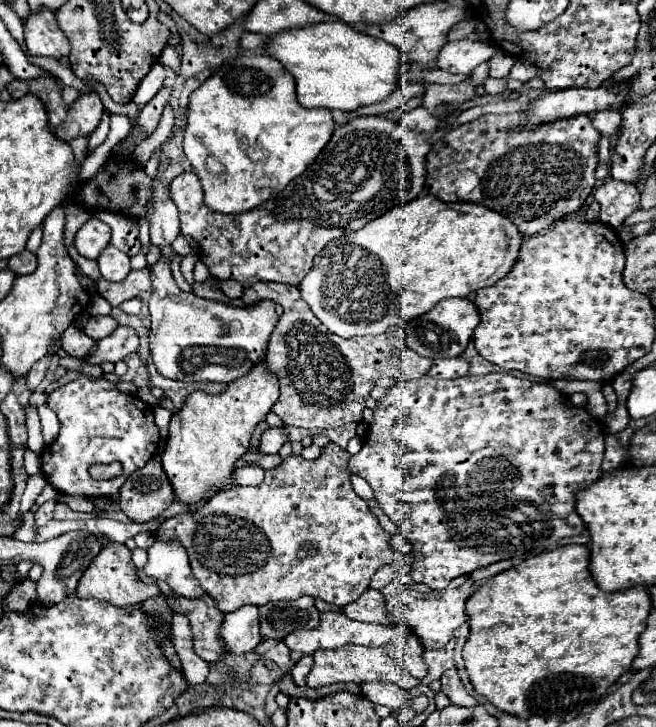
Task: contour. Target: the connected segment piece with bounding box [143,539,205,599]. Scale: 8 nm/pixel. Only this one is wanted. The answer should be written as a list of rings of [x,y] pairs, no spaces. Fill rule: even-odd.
[[[157,539],[149,549],[149,561],[145,565],[145,573],[153,579],[165,581],[177,595],[183,597],[201,597],[205,591],[199,587],[199,581],[193,577],[187,551],[181,547],[179,539]]]

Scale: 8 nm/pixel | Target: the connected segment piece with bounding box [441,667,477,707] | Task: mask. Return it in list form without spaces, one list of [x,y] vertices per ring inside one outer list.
[[[455,667],[453,669],[447,669],[441,675],[441,685],[443,685],[443,693],[449,697],[449,701],[453,705],[461,705],[461,707],[475,707],[477,705],[477,699],[471,697],[465,691],[465,687],[463,687],[463,683],[461,683]]]

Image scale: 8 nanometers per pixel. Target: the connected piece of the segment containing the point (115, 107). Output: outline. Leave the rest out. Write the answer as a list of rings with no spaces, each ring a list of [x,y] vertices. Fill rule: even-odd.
[[[86,82],[86,84],[92,89],[96,90],[98,94],[101,96],[102,103],[104,104],[104,107],[106,110],[113,113],[119,113],[123,115],[127,115],[131,121],[135,121],[138,117],[138,106],[131,102],[128,102],[126,104],[119,104],[115,103],[110,96],[108,95],[106,88],[103,84],[99,82]]]

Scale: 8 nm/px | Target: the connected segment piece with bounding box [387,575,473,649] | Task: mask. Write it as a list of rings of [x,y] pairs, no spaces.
[[[461,575],[461,577],[453,579],[447,585],[447,589],[427,593],[427,599],[423,593],[417,593],[409,587],[401,589],[395,595],[397,601],[387,601],[387,607],[389,607],[389,613],[393,615],[393,619],[401,625],[407,625],[417,635],[417,639],[421,641],[421,645],[425,649],[439,649],[439,647],[445,647],[449,643],[449,639],[453,637],[453,631],[467,621],[465,601],[471,593],[473,593],[473,579],[469,575]]]

